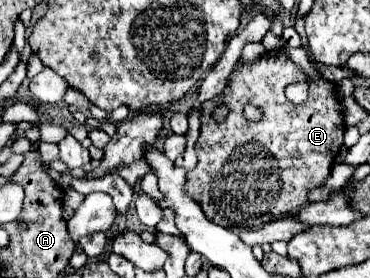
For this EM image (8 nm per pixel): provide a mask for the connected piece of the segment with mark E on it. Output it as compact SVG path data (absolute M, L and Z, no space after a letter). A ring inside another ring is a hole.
M285 49L267 51L255 63L249 63L249 65L239 63L239 67L241 69L229 75L229 81L223 93L203 103L201 129L199 129L201 135L195 145L199 161L197 161L197 167L187 175L187 183L185 183L187 195L191 195L193 199L201 203L207 219L231 231L257 229L273 219L281 219L281 215L297 213L307 203L307 193L325 183L335 163L335 157L339 149L343 147L343 133L345 133L343 107L341 107L341 95L337 91L337 85L323 77L313 81L303 71L303 67L295 65L289 59ZM299 81L309 83L309 99L301 105L293 105L285 97L285 87ZM219 103L227 103L231 109L231 115L227 117L225 123L217 123L213 119L213 109ZM247 103L253 103L263 109L265 113L263 121L249 123L243 117L243 107Z

